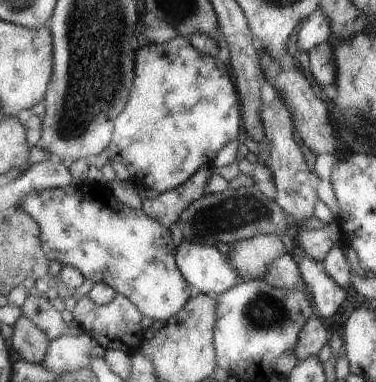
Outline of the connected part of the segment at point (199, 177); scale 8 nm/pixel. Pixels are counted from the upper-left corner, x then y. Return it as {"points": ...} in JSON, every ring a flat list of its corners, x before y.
{"points":[[212,161,204,163,174,189,159,193,154,199,142,200,141,210,169,231,170,225,177,221,180,212,203,194,204,185,211,177,212,167]]}

